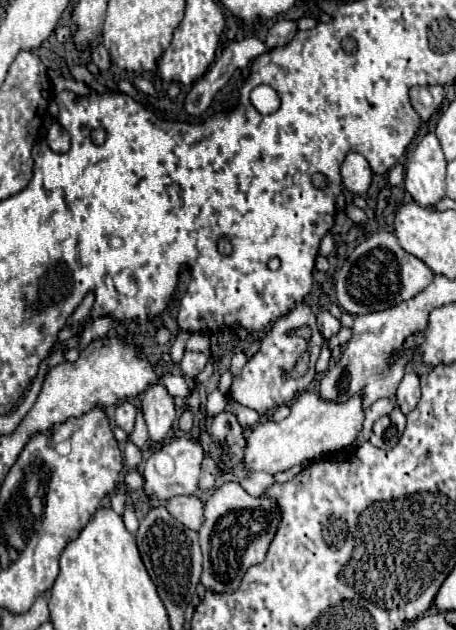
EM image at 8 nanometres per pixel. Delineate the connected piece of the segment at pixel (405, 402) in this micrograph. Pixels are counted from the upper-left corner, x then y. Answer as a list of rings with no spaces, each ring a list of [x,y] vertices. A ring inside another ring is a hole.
[[[409,372],[403,376],[401,384],[397,386],[397,392],[395,392],[395,400],[397,400],[397,406],[401,408],[403,414],[409,414],[417,402],[419,402],[419,378],[415,372]]]

